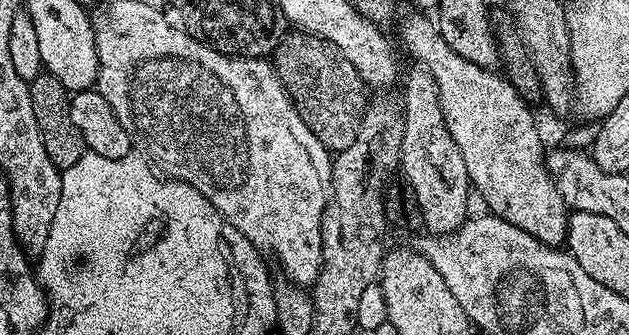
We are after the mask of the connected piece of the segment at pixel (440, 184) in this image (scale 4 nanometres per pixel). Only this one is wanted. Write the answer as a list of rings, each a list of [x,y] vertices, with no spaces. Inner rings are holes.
[[[420,64],[410,67],[409,75],[405,78],[405,127],[399,170],[419,204],[419,212],[423,212],[424,229],[430,230],[428,233],[433,236],[453,234],[471,214],[471,183],[467,176],[467,164],[463,164],[463,152],[459,152],[459,144],[455,144],[451,132],[447,132],[443,108],[439,104],[439,92],[431,72],[427,72],[427,68]]]

